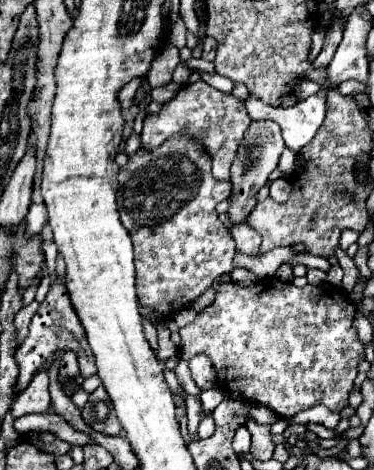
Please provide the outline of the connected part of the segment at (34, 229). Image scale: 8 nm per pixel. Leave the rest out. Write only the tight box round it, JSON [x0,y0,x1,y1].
[27,198,47,234]

